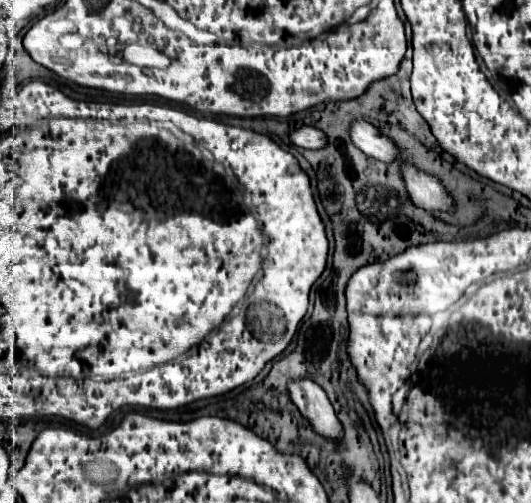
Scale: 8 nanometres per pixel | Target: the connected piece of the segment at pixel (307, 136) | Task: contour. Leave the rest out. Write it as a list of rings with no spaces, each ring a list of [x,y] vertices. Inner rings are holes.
[[[298,127],[290,133],[290,141],[296,145],[296,147],[302,147],[302,149],[322,149],[326,147],[326,135],[322,135],[320,129],[314,129],[314,127]]]

